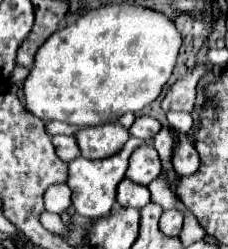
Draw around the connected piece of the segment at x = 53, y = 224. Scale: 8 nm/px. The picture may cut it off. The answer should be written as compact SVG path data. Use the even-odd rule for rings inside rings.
M43 211L41 213L41 223L43 223L43 227L47 229L47 231L51 231L51 233L65 233L67 229L65 229L65 225L63 225L63 221L61 221L61 217L59 215L53 215L53 213L47 213L47 211Z

